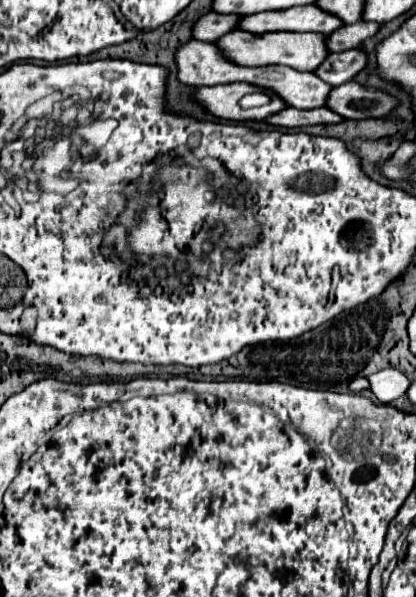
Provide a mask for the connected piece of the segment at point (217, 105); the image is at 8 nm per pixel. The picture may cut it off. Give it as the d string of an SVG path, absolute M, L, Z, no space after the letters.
M233 82L225 86L209 86L209 88L203 86L203 88L195 88L193 100L197 100L209 114L217 118L225 118L225 120L263 120L287 108L283 100L273 96L267 104L245 110L239 106L239 100L251 92L255 92L255 86L249 86L243 82Z

